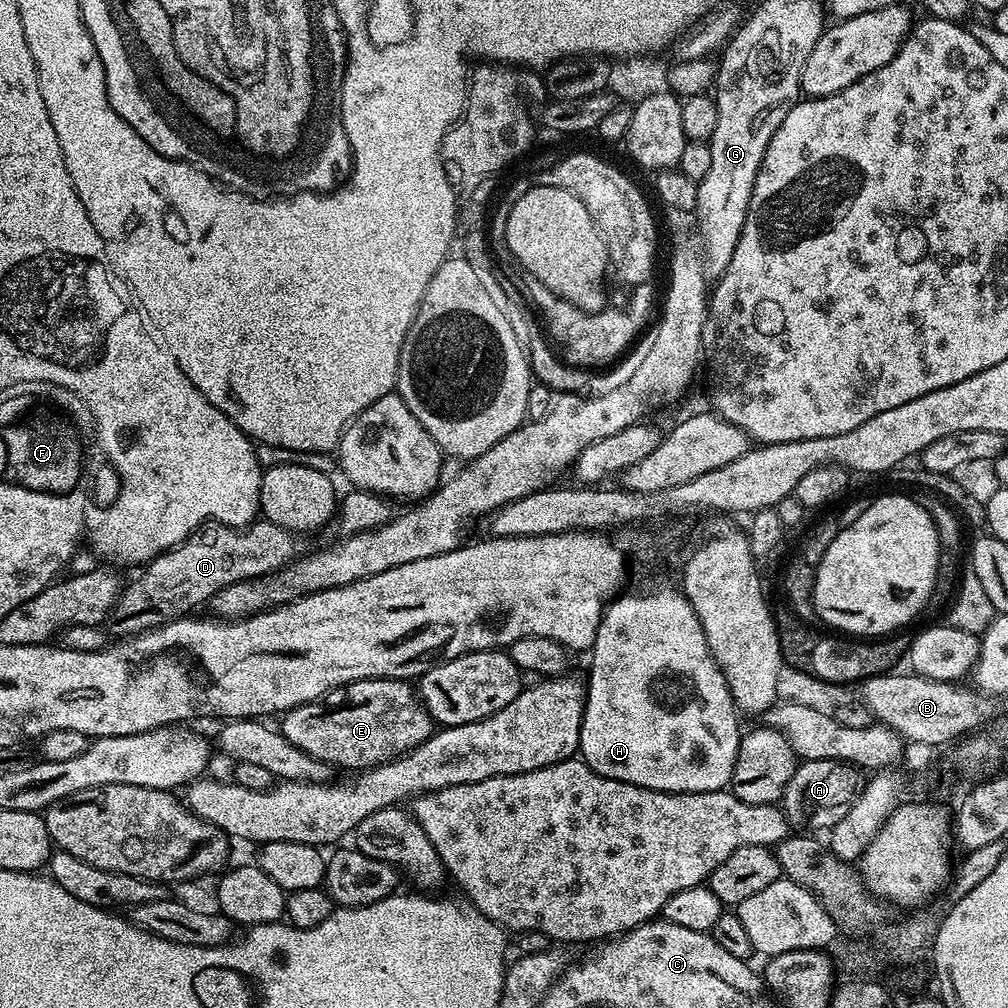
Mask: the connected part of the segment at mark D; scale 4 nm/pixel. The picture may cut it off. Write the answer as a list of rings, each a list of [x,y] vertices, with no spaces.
[[[260,518],[251,524],[233,526],[208,522],[188,539],[147,561],[144,573],[125,587],[110,613],[112,628],[121,637],[134,636],[170,620],[184,618],[191,608],[207,605],[212,595],[240,580],[253,580],[283,568],[297,559],[297,537],[291,531]]]

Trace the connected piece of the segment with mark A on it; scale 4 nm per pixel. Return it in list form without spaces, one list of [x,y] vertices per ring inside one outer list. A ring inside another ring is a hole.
[[[806,760],[796,765],[796,772],[784,787],[782,807],[789,825],[800,830],[831,830],[848,813],[862,787],[862,772],[855,764],[842,760]]]

